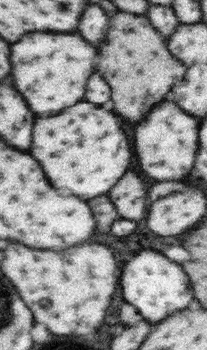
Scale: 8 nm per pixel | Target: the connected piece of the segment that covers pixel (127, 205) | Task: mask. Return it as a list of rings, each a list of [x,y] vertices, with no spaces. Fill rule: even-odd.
[[[129,172],[129,176],[125,176],[125,180],[121,180],[113,192],[109,192],[109,198],[117,208],[117,214],[125,220],[141,220],[147,214],[145,186],[133,172]]]

